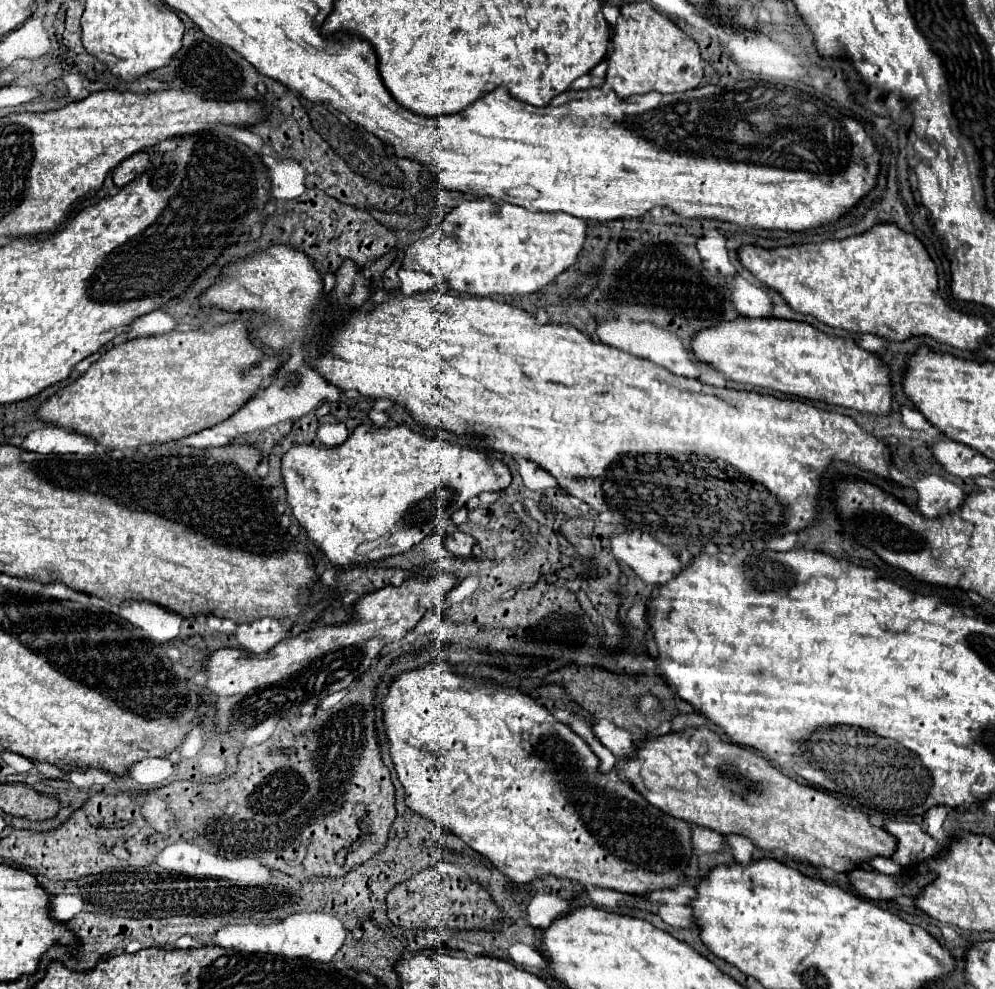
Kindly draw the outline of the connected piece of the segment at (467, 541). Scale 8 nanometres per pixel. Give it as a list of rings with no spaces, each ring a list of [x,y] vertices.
[[[455,532],[455,534],[449,534],[445,540],[443,540],[447,552],[451,556],[471,556],[471,548],[473,548],[473,538],[469,534],[463,534],[463,532]]]

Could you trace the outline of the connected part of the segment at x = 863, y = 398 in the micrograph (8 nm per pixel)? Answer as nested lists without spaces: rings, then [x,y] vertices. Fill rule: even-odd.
[[[737,316],[735,320],[721,322],[719,326],[699,330],[691,338],[691,348],[697,360],[723,372],[727,380],[751,384],[755,388],[765,388],[765,390],[779,390],[797,398],[821,400],[835,406],[855,408],[859,412],[887,414],[891,410],[891,384],[889,384],[887,366],[875,354],[859,348],[853,338],[823,334],[807,322],[795,322],[783,318]]]

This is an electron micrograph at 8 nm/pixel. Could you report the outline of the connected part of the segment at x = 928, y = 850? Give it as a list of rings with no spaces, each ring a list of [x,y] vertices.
[[[885,822],[885,832],[889,832],[897,840],[897,848],[893,852],[893,862],[899,866],[909,866],[915,860],[929,860],[937,856],[945,844],[933,840],[923,832],[921,826],[913,822]]]

